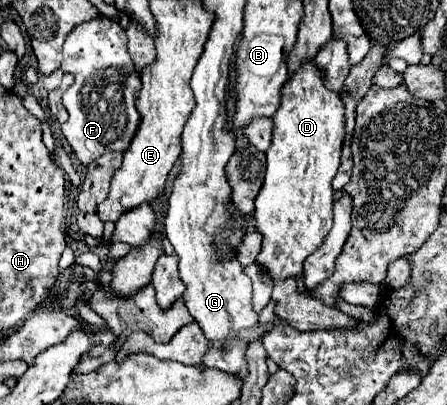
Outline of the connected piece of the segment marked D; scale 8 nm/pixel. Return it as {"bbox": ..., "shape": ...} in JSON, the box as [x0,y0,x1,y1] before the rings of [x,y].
{"bbox":[256,61,344,281],"shape":[[[314,61],[302,63],[300,69],[282,87],[282,103],[272,117],[274,135],[266,151],[268,167],[264,185],[256,197],[256,223],[264,235],[258,263],[268,271],[272,281],[298,277],[304,259],[322,245],[332,227],[332,179],[340,165],[344,141],[344,103],[336,91],[326,89],[324,73]]]}

